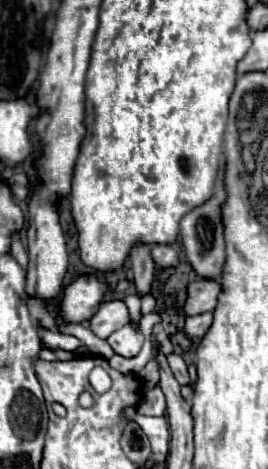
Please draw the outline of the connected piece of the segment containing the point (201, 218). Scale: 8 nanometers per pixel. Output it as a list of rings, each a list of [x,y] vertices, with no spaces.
[[[219,176],[215,196],[209,198],[209,202],[201,204],[199,208],[191,210],[181,218],[181,240],[187,252],[187,258],[195,270],[197,276],[201,278],[221,278],[221,268],[225,262],[225,240],[223,240],[223,224],[221,224],[221,206],[225,200],[225,190],[223,190],[223,180]]]

